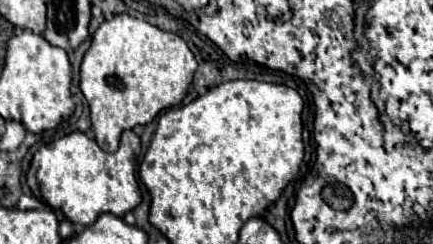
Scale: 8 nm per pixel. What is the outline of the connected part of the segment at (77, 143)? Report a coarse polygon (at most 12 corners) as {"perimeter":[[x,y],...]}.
{"perimeter":[[81,131],[43,145],[27,185],[77,225],[141,203],[141,141]]}

